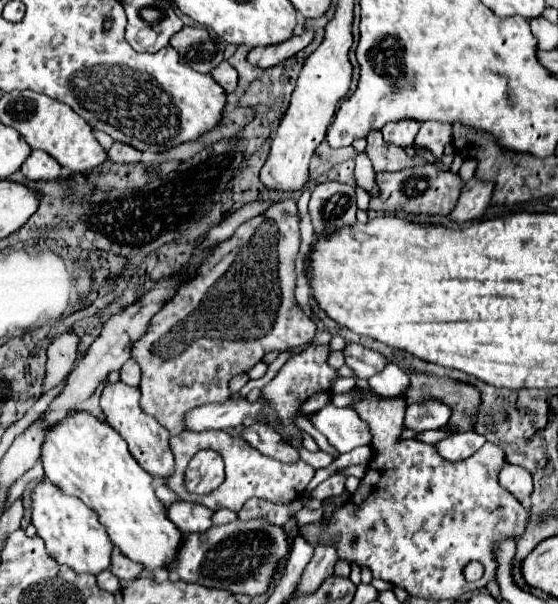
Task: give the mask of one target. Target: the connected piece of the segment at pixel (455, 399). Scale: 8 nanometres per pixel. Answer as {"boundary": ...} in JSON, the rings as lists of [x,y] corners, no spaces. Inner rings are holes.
{"boundary":[[[407,371],[411,389],[406,392],[406,404],[421,403],[427,399],[439,399],[451,407],[451,421],[443,431],[465,433],[475,427],[475,413],[481,405],[481,391],[475,385],[461,383],[449,377],[433,377],[417,371]]]}

